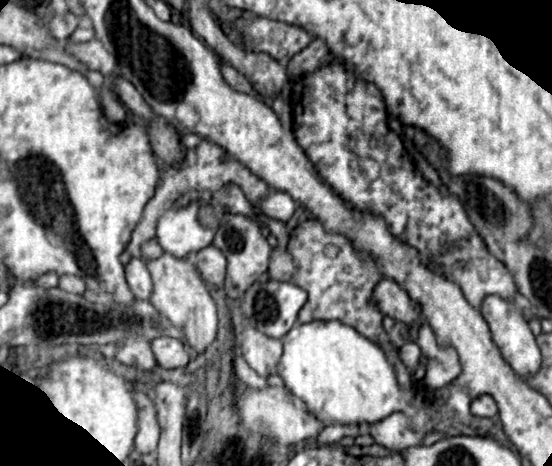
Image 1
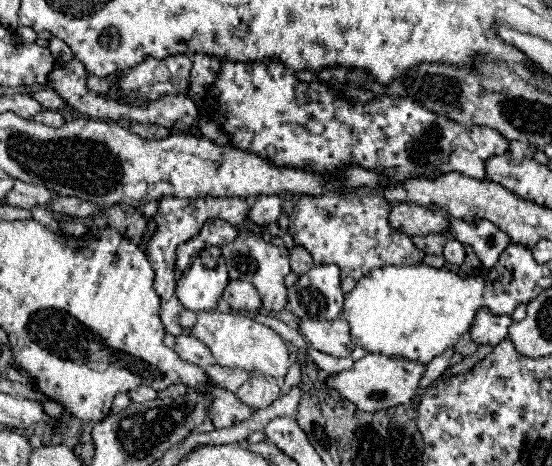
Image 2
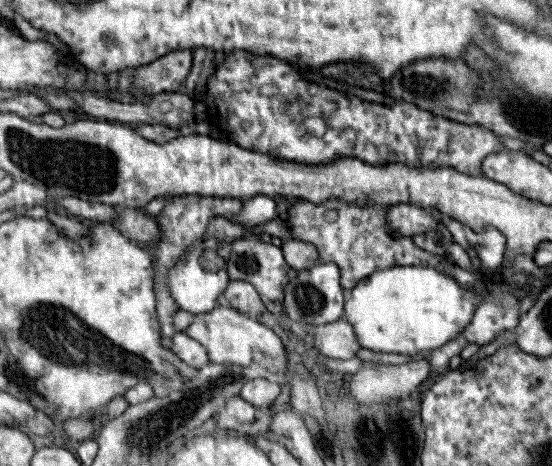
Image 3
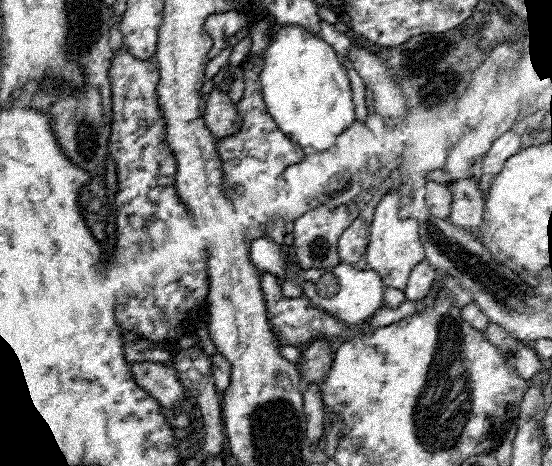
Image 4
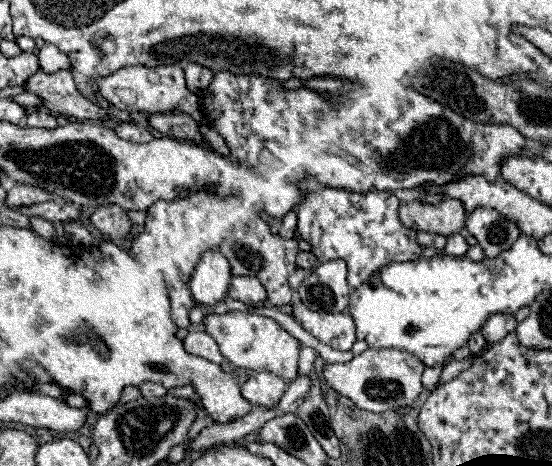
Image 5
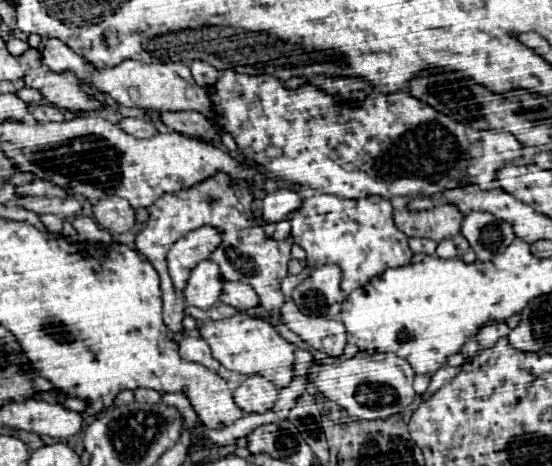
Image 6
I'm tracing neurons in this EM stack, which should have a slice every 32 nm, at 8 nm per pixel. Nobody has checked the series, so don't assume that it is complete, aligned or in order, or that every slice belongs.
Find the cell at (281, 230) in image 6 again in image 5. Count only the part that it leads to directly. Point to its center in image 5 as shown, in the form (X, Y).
(289, 227)

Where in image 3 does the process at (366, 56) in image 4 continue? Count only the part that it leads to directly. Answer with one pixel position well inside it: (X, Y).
(374, 383)

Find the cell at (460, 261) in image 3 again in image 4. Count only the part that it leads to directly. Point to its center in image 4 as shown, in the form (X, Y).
(241, 52)

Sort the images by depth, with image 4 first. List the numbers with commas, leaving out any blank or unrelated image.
4, 3, 1, 2, 5, 6

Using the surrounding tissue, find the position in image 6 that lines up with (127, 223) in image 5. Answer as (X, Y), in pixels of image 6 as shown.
(134, 218)

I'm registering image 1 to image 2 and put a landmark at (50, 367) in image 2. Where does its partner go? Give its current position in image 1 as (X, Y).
(14, 210)

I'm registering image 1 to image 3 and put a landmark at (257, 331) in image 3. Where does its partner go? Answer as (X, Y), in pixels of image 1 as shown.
(203, 302)

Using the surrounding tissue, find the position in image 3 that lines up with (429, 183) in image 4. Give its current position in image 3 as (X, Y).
(278, 388)

